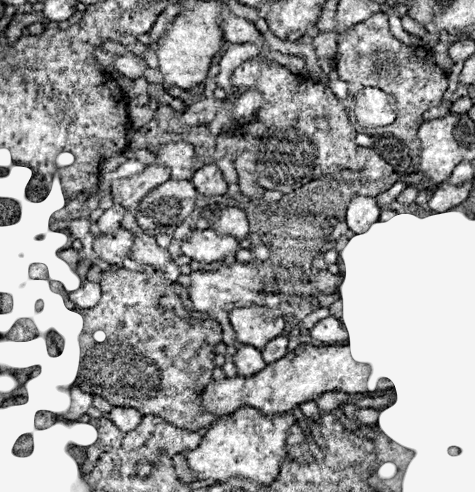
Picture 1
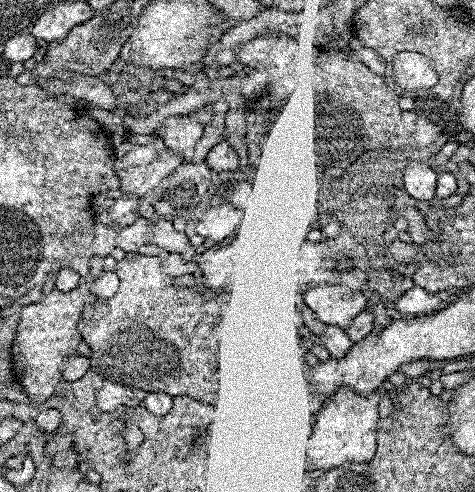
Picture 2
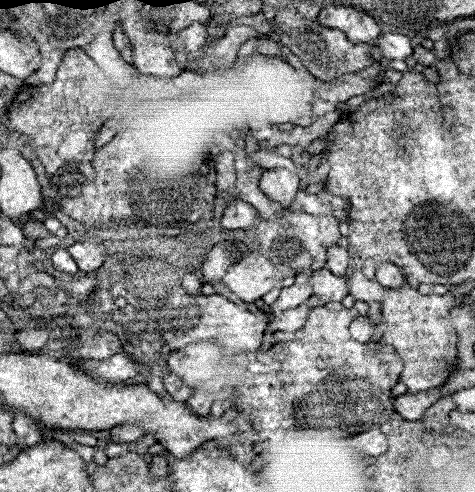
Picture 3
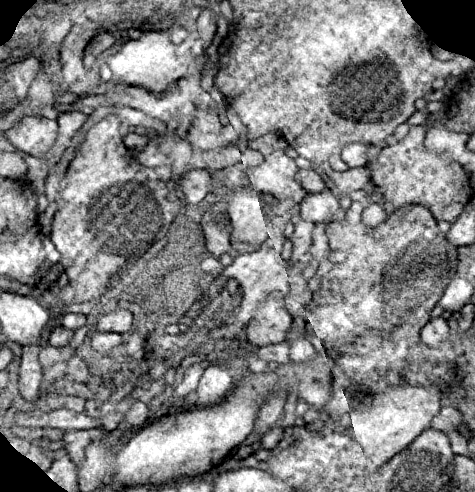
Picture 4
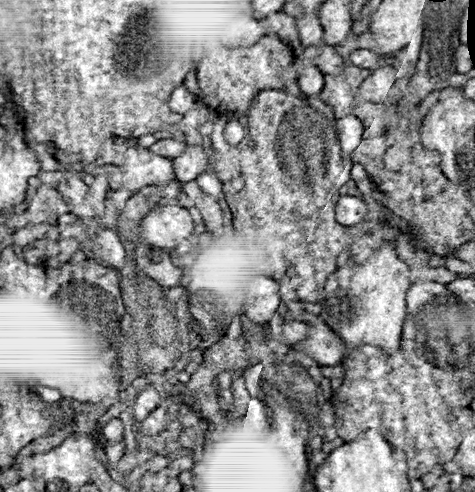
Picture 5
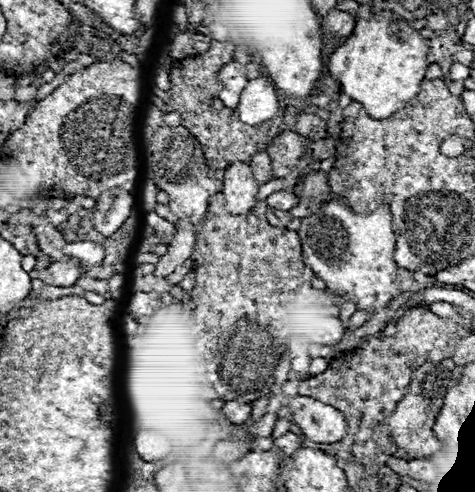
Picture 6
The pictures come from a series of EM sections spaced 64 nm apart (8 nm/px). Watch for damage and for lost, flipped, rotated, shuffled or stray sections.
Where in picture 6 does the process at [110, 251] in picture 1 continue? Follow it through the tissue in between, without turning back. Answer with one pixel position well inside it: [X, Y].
[149, 302]

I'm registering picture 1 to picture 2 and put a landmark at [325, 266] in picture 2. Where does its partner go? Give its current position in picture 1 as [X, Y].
[252, 287]

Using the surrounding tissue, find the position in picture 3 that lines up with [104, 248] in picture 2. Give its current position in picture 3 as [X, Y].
[362, 293]

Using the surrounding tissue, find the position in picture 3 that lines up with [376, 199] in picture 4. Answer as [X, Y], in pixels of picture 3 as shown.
[371, 322]

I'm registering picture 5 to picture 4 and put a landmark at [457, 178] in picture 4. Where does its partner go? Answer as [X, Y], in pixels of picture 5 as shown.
[270, 46]

